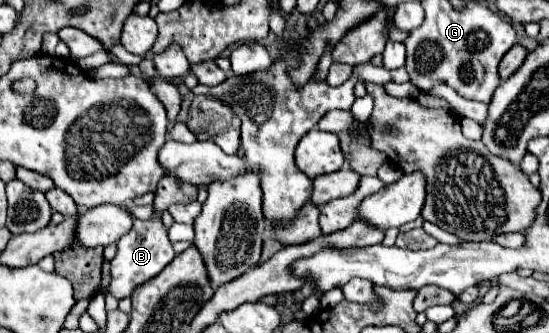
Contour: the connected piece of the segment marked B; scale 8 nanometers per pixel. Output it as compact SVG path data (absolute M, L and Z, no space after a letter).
M156 215L152 221L134 221L134 227L130 229L130 233L126 233L120 241L118 241L118 253L112 259L112 283L110 283L110 293L116 299L124 299L130 297L132 291L140 285L144 285L146 281L150 281L152 277L156 277L172 259L174 259L174 249L170 245L168 239L168 231L164 229L160 217Z

